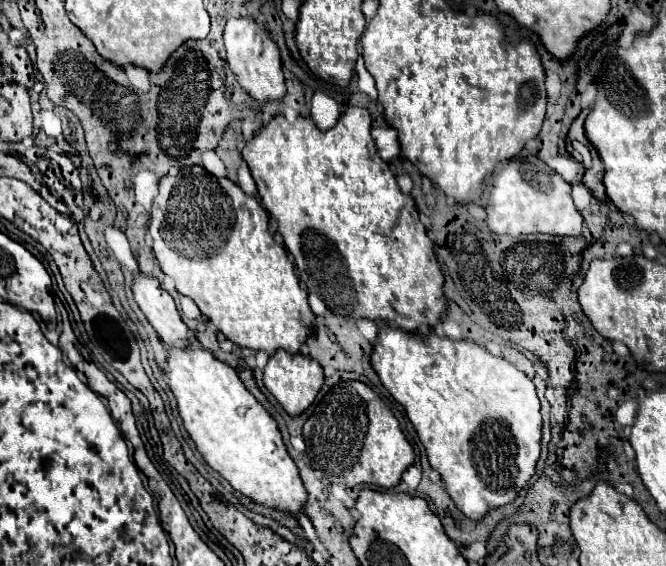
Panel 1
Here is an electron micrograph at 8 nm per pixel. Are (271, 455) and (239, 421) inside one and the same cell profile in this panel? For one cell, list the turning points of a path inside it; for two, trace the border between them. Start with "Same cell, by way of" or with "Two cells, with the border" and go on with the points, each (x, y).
Same cell, by way of (270, 457)

